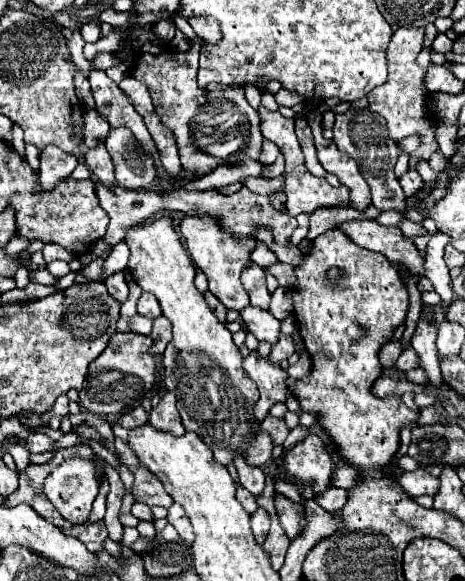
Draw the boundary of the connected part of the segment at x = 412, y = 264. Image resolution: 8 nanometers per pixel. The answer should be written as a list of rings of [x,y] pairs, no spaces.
[[[353,219],[341,223],[337,229],[359,247],[383,253],[391,263],[403,263],[413,275],[423,275],[425,261],[411,239],[403,237],[399,227],[385,227],[369,219]]]

